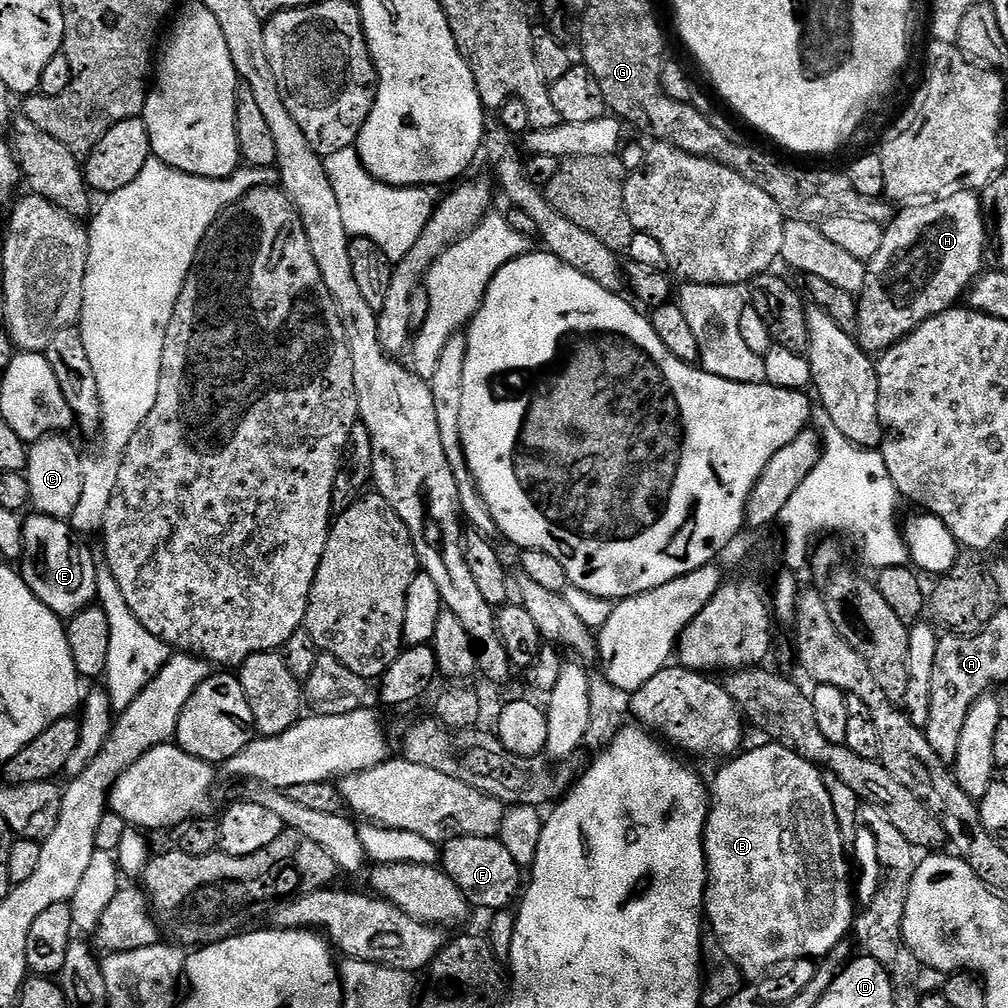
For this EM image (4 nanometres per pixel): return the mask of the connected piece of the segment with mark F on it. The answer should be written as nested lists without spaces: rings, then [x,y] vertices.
[[[459,836],[446,841],[442,845],[442,869],[457,884],[473,909],[488,908],[489,913],[511,909],[522,892],[520,864],[514,862],[506,846],[502,846],[500,839],[494,836]]]

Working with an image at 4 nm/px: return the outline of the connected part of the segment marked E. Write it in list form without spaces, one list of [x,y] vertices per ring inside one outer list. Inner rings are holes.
[[[32,514],[29,520],[23,521],[23,526],[24,554],[18,561],[18,571],[26,586],[30,586],[32,593],[61,618],[71,618],[82,609],[89,607],[96,596],[96,560],[84,549],[84,544],[80,541],[83,539],[73,530],[71,523],[53,516]]]

